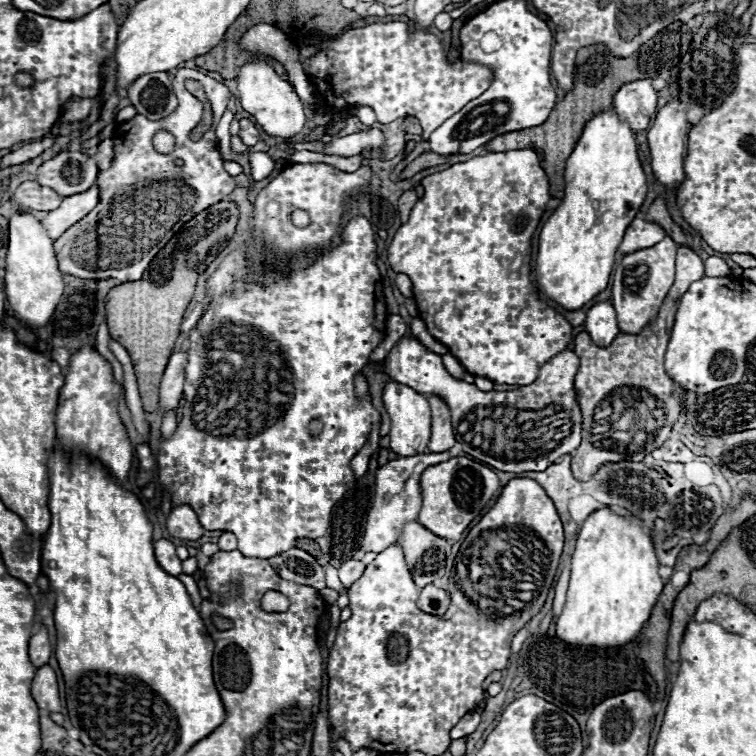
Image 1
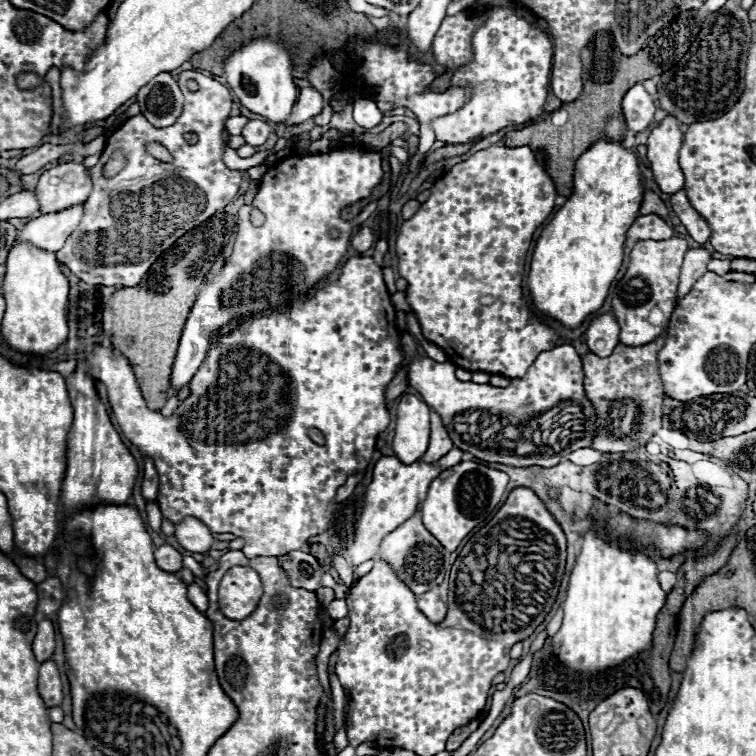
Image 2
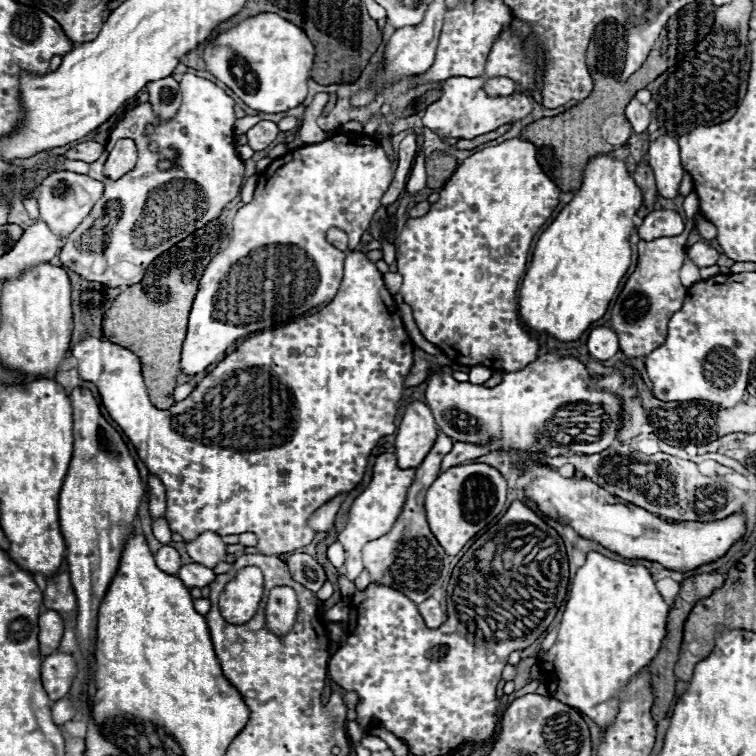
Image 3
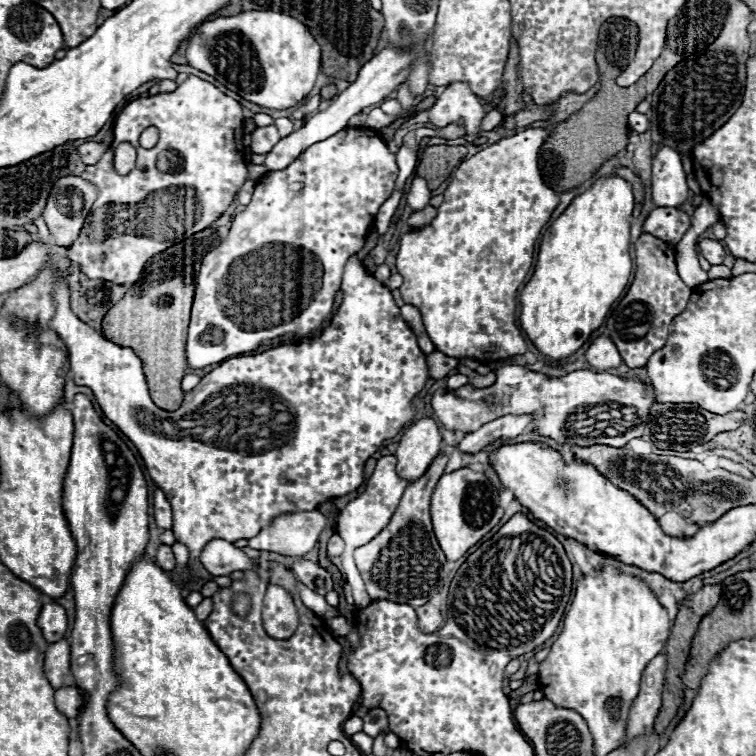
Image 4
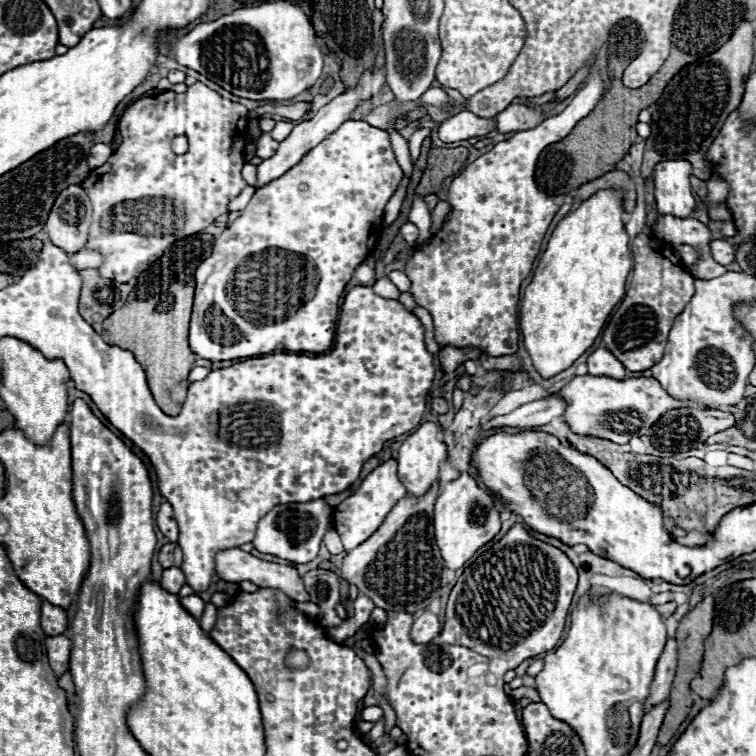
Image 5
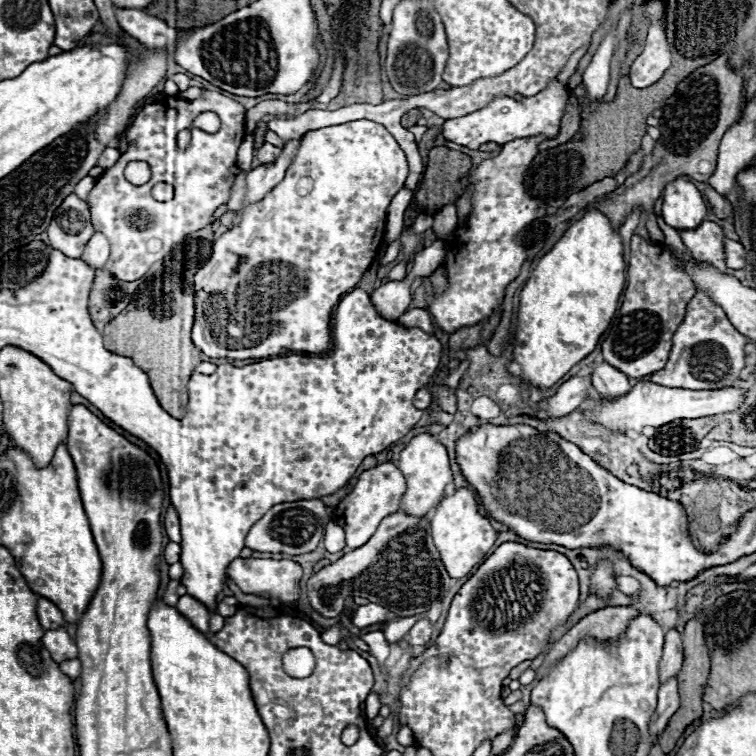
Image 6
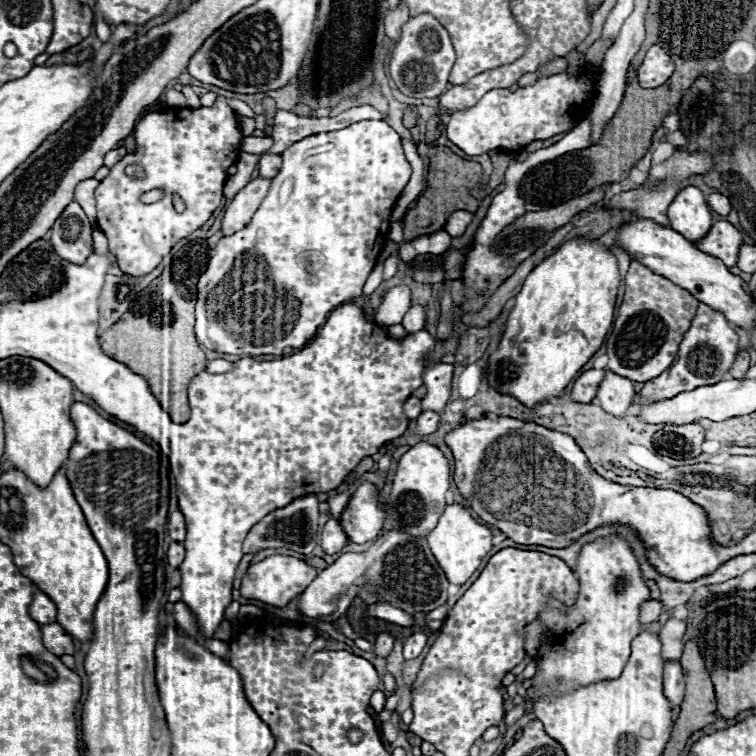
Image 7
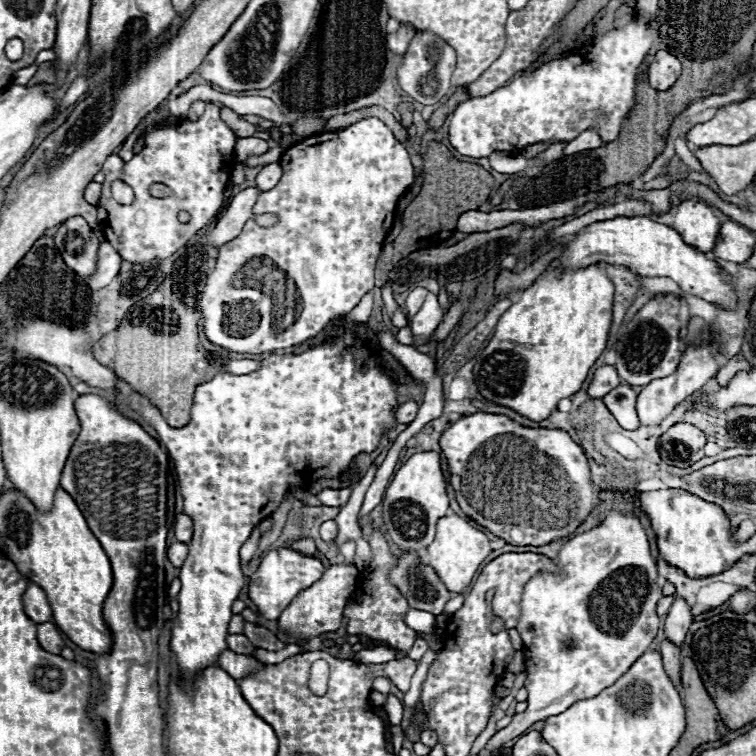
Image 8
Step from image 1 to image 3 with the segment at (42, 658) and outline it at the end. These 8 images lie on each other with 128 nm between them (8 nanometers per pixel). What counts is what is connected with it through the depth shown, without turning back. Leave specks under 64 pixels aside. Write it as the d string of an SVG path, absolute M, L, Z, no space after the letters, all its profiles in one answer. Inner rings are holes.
M46 610L40 614L40 650L44 656L54 654L58 650L62 632L64 632L64 622L56 610Z

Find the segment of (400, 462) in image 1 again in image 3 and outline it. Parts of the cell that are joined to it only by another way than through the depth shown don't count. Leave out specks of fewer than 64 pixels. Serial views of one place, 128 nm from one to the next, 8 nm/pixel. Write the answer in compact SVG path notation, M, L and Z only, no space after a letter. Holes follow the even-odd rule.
M456 442L454 448L442 460L442 472L448 470L448 468L452 468L452 466L458 466L460 462L484 456L490 450L492 450L492 442L484 442L484 446L480 446L480 444L472 446L472 444L466 444L466 442ZM380 454L376 458L374 464L374 476L370 480L370 484L366 486L366 490L354 500L354 504L350 506L348 512L348 520L344 530L338 534L338 540L342 542L344 550L346 550L346 576L354 582L360 572L362 572L362 546L370 540L376 540L380 536L384 536L392 524L396 522L398 514L402 512L404 500L406 500L406 490L414 480L414 468L410 470L400 470L396 466L396 456L394 454Z

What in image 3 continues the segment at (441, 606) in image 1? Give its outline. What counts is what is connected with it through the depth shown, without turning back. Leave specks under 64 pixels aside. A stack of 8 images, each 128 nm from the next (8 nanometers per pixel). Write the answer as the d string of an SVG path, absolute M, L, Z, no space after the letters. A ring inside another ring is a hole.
M428 598L422 604L418 604L418 610L420 610L420 614L422 614L428 628L438 628L446 622L446 614L434 598Z

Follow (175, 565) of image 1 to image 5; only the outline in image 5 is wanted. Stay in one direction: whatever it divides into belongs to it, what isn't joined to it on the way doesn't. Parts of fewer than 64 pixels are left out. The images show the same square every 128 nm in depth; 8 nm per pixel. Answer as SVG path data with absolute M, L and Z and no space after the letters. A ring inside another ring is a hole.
M164 544L158 552L158 560L160 560L162 568L170 568L172 560L174 560L174 544Z

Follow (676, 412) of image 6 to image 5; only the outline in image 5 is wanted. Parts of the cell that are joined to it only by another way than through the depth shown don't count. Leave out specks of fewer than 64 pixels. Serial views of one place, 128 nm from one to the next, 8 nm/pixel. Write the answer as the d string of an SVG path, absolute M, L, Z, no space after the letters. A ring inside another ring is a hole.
M586 374L586 376L576 376L558 394L568 402L568 408L566 408L564 416L566 416L566 424L572 428L572 432L598 436L598 438L606 438L606 440L612 440L612 442L616 442L616 438L620 438L620 434L612 434L612 430L608 430L608 414L612 414L612 412L620 412L620 410L640 412L642 418L644 418L644 426L650 428L668 410L688 408L690 406L688 400L672 398L660 386L660 382L656 382L654 378L614 380L614 378L604 378L604 376L596 378L596 376Z

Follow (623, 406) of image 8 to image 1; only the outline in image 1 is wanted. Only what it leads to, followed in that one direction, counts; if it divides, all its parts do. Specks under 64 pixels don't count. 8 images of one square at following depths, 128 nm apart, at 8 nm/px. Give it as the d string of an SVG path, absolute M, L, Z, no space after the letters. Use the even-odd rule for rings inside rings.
M598 302L596 306L592 306L588 310L586 332L590 334L594 344L600 348L606 348L612 344L612 340L618 336L620 328L618 328L616 312L610 302Z

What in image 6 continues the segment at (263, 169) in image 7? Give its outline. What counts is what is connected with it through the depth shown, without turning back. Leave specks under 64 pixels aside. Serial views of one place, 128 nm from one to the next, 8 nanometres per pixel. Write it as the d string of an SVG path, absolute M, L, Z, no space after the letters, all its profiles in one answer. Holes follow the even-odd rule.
M264 144L262 148L258 148L258 160L260 160L260 164L268 164L268 162L274 162L278 156L280 156L280 148L276 148L276 146L272 146L272 144Z

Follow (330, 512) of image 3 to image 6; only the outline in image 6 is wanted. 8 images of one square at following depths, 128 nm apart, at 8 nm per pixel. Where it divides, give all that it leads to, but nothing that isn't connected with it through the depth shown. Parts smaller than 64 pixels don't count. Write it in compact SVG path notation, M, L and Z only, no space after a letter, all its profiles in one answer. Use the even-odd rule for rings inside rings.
M298 500L278 504L268 510L248 532L246 548L256 552L288 552L288 554L308 554L316 550L322 540L324 528L330 522L326 506L320 500Z

